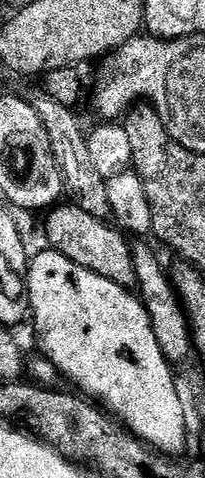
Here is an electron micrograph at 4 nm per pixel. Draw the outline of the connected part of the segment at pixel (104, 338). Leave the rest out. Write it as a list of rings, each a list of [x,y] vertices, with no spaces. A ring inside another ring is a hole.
[[[49,247],[43,248],[43,253],[38,253],[29,258],[28,272],[26,274],[26,291],[30,295],[30,313],[32,321],[34,317],[34,329],[38,332],[38,341],[42,344],[41,352],[50,360],[52,364],[58,368],[59,374],[63,378],[71,377],[77,388],[81,390],[87,398],[96,399],[97,404],[105,409],[111,417],[118,418],[126,428],[131,429],[141,441],[145,441],[160,453],[167,455],[182,455],[186,449],[186,440],[188,434],[186,432],[183,406],[177,395],[177,383],[175,381],[176,373],[169,361],[167,361],[164,351],[160,351],[160,343],[156,343],[156,331],[152,331],[152,319],[148,319],[148,311],[143,307],[141,300],[131,290],[120,287],[116,283],[112,283],[108,279],[104,279],[100,275],[96,275],[92,271],[88,271],[84,267],[80,267],[76,263],[72,263],[72,259],[68,259],[64,255],[60,255]]]

